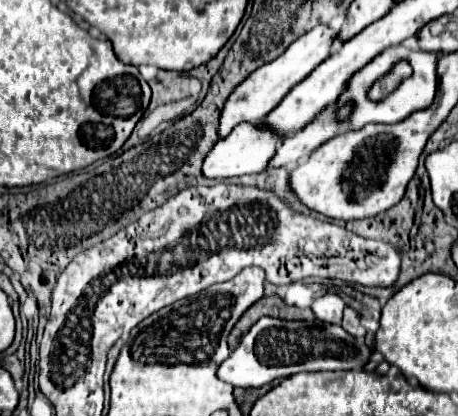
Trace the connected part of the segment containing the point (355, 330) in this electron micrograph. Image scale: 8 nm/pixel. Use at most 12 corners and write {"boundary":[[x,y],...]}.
{"boundary":[[345,309],[343,329],[353,337],[365,337],[359,315]]}

